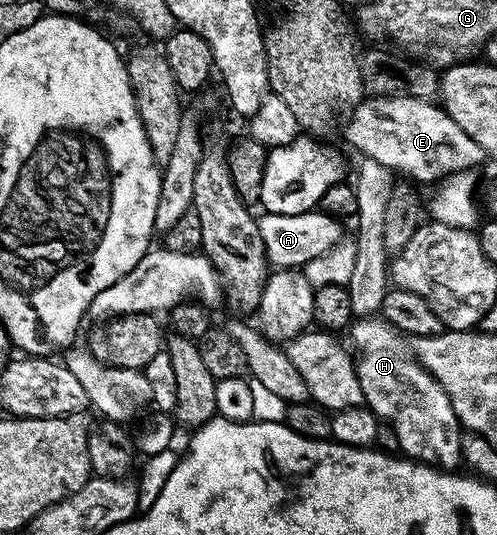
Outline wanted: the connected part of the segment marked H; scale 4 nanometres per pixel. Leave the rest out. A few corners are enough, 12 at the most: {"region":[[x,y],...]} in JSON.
{"region":[[379,316],[351,323],[356,379],[403,457],[455,471],[442,384]]}

